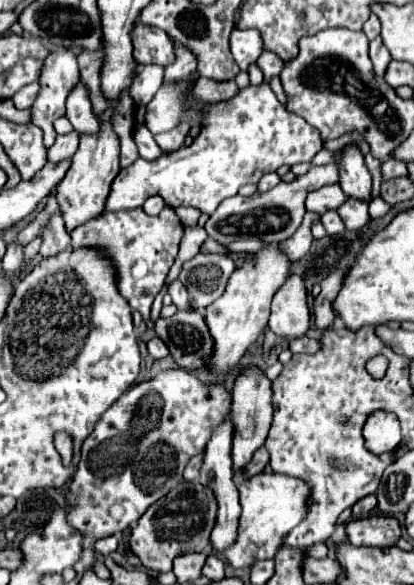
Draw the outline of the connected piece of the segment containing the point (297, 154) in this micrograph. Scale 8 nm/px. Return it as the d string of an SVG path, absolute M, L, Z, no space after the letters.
M263 52L257 64L263 70L263 82L259 86L249 84L239 90L237 96L221 104L205 104L201 110L201 132L191 146L183 146L151 162L139 158L129 168L123 168L111 184L111 194L107 196L107 208L103 212L139 208L149 196L159 194L167 206L193 206L211 214L225 198L235 196L241 186L257 184L279 166L311 162L323 148L319 132L303 118L291 114L269 88L269 80L279 76L285 62L273 52Z

